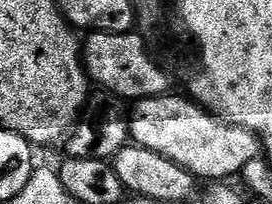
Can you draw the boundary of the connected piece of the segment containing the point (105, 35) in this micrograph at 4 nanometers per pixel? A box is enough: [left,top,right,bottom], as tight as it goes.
[83,31,170,101]

